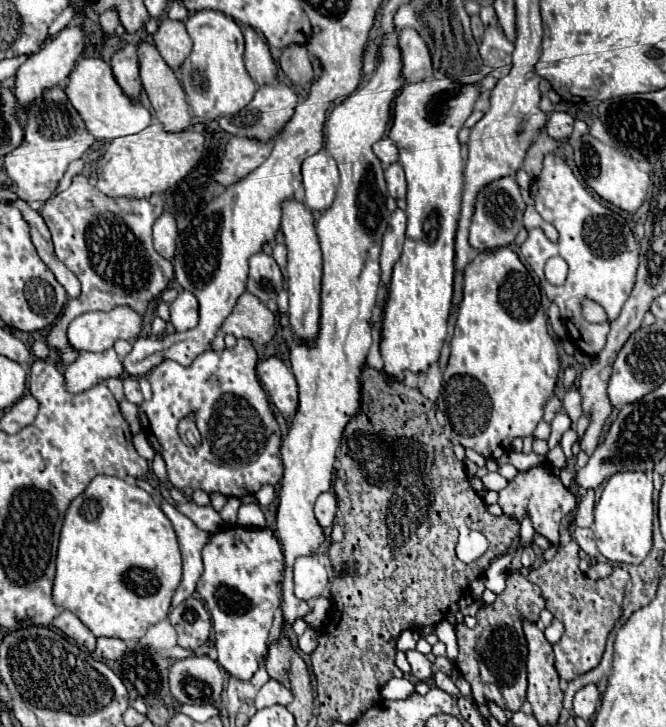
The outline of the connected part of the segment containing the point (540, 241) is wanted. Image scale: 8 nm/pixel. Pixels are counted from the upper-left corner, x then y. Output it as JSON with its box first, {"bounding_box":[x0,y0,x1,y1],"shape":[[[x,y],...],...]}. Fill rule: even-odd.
{"bounding_box":[520,154,638,356],"shape":[[[548,154],[544,158],[544,168],[538,178],[532,182],[532,196],[538,214],[554,224],[560,232],[558,242],[550,242],[540,228],[528,232],[528,240],[520,246],[524,260],[532,266],[533,272],[538,274],[542,288],[546,290],[548,298],[554,300],[560,308],[560,316],[566,324],[566,330],[572,342],[590,356],[596,356],[604,344],[610,322],[616,320],[624,302],[628,300],[638,268],[638,242],[628,228],[628,224],[616,214],[612,208],[600,204],[586,186],[578,182],[566,160],[558,154]],[[552,256],[562,256],[568,262],[568,278],[564,286],[550,286],[544,278],[544,264]],[[594,300],[598,302],[606,314],[608,322],[604,324],[590,324],[582,316],[582,302]]]}

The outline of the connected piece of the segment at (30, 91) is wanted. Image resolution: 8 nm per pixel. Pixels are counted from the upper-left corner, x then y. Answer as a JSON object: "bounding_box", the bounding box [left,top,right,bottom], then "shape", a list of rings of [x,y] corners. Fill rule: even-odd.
{"bounding_box":[14,26,84,108],"shape":[[[68,26],[60,34],[50,38],[36,54],[30,54],[28,60],[18,68],[18,72],[14,76],[16,78],[14,98],[16,98],[18,108],[26,108],[32,100],[36,100],[36,96],[42,96],[44,90],[54,88],[58,84],[64,84],[70,70],[76,64],[76,58],[82,54],[82,48],[84,48],[84,32],[82,32],[82,28]]]}

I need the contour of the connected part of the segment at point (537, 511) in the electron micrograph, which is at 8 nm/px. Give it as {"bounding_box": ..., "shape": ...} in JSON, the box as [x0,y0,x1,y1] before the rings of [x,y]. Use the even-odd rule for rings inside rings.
{"bounding_box":[498,460,578,544],"shape":[[[546,460],[544,464],[538,464],[538,466],[534,466],[534,468],[526,470],[526,472],[518,472],[516,478],[512,478],[508,482],[508,486],[500,492],[498,504],[502,506],[504,514],[512,514],[518,520],[522,520],[524,512],[528,512],[532,522],[534,522],[536,532],[546,536],[552,544],[560,544],[560,532],[558,532],[560,520],[576,510],[578,500],[570,492],[570,488],[566,488],[562,484],[562,480],[558,476],[554,476],[552,464]]]}

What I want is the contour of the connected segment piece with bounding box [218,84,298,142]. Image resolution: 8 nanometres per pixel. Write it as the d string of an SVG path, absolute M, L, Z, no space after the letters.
M272 84L272 86L260 86L256 96L252 98L252 102L240 110L238 114L234 116L224 116L218 120L220 128L228 134L234 134L234 136L246 136L246 138L256 138L260 142L270 142L274 140L282 130L284 130L284 124L294 116L294 110L296 110L296 104L298 104L298 98L296 94L286 86L286 84Z

